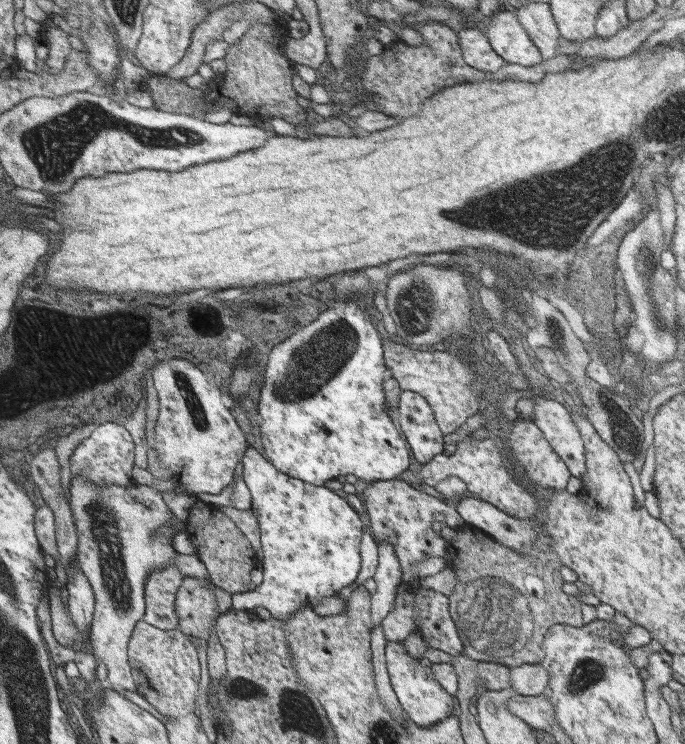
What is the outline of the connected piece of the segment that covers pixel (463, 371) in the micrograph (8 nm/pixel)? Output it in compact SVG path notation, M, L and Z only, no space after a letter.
M392 337L385 339L384 359L391 377L402 391L419 394L429 403L443 434L454 433L468 418L477 414L482 400L479 394L471 392L476 371L465 362L461 364L461 357L455 351L421 351Z

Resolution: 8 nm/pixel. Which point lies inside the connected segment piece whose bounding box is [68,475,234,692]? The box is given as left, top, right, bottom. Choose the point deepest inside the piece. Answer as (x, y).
(121, 542)

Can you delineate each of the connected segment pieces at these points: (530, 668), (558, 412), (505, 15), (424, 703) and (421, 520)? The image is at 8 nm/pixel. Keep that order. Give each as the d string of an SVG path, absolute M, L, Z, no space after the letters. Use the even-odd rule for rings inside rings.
M526 663L509 670L511 688L517 695L541 695L548 686L548 670L537 663Z
M540 394L533 400L536 427L544 434L552 449L556 451L570 474L581 480L586 473L583 442L568 413L567 405L561 406L553 399Z
M511 9L497 10L487 20L485 36L491 48L506 63L521 66L540 64L541 56Z
M393 641L384 648L388 671L390 675L393 675L393 678L390 678L393 690L397 691L396 697L405 716L409 717L417 726L428 727L447 718L449 712L453 710L455 702L435 680L431 669L419 670L421 668L419 660L409 660L411 656L405 652L400 642Z
M398 479L368 483L362 493L362 500L365 503L364 516L369 521L369 533L372 538L387 542L393 547L393 552L400 564L403 583L415 585L416 579L413 578L411 564L425 560L429 556L437 558L445 556L445 542L431 528L433 514L445 510L445 502L441 502L439 498L427 496L423 492L417 492L407 482Z

